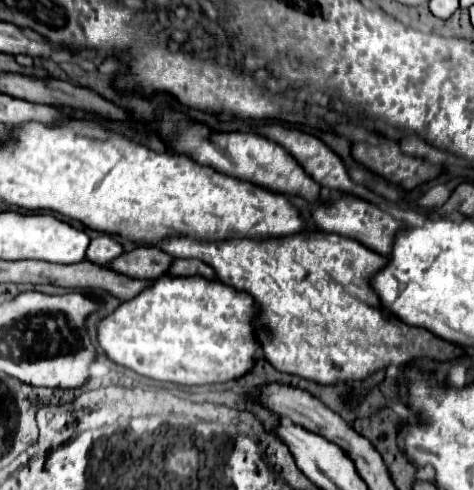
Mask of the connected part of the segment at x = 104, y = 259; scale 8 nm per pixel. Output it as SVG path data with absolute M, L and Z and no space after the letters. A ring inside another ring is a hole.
M100 235L100 237L92 239L86 249L86 259L96 265L106 265L108 261L112 261L118 255L122 255L122 245L118 241L114 241L110 235Z

